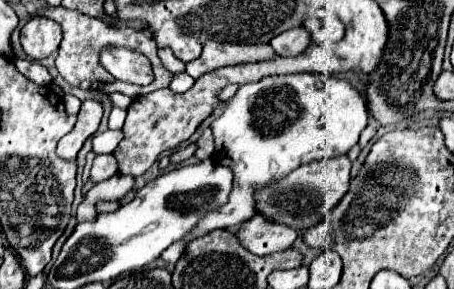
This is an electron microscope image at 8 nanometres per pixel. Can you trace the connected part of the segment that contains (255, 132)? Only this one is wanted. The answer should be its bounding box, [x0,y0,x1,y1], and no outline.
[161,73,369,265]

